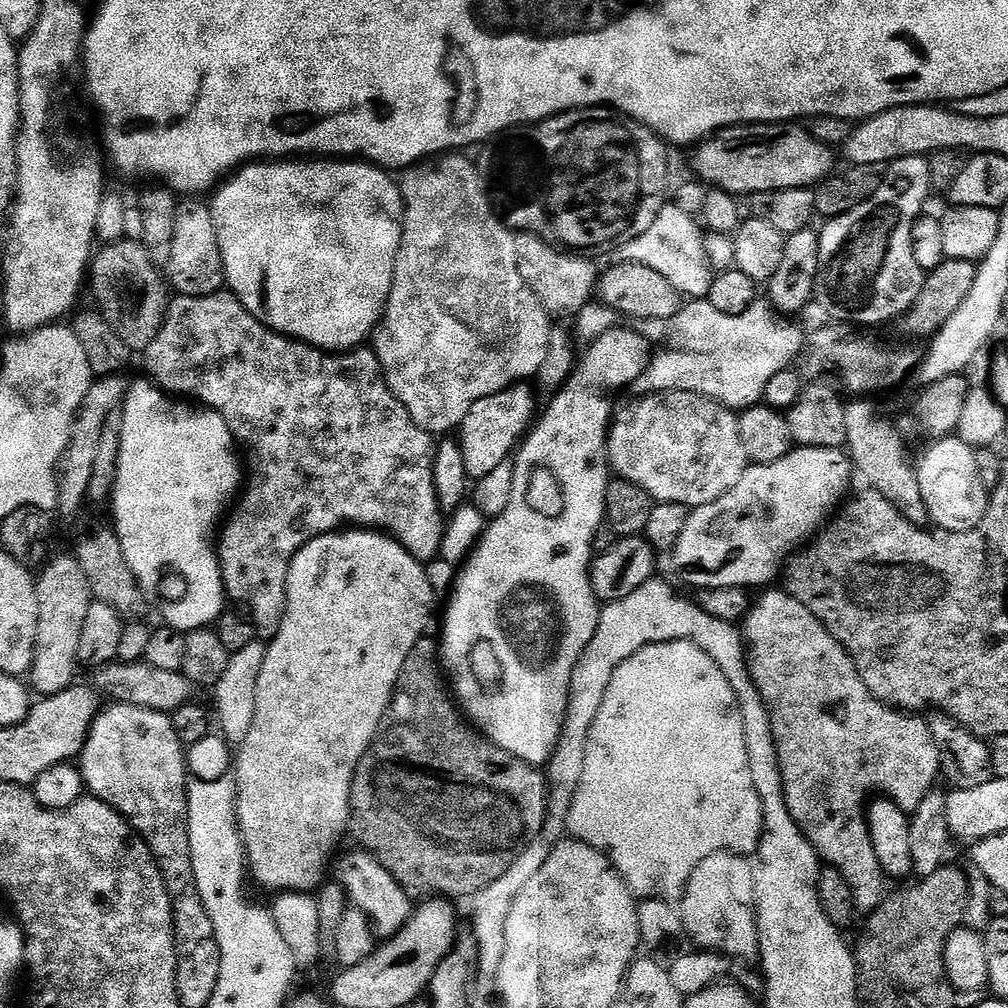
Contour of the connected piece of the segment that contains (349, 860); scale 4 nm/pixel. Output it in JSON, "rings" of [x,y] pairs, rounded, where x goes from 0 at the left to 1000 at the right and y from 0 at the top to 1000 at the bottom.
{"rings":[[[352,843],[337,853],[333,861],[332,872],[335,874],[348,900],[361,906],[369,918],[372,928],[377,931],[388,931],[401,921],[411,904],[410,894],[399,878],[373,854],[366,845]]]}

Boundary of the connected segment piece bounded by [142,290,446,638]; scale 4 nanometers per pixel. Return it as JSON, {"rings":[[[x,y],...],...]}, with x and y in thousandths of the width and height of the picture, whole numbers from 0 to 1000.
{"rings":[[[226,288],[213,290],[207,294],[175,292],[172,295],[172,298],[167,302],[167,314],[164,315],[159,330],[156,328],[147,344],[142,346],[143,361],[147,364],[148,371],[152,373],[148,374],[162,388],[168,391],[180,389],[183,392],[180,394],[189,395],[215,409],[230,428],[230,436],[234,438],[240,448],[242,444],[243,450],[246,451],[244,479],[241,481],[240,491],[237,493],[238,501],[235,502],[234,509],[232,509],[232,504],[229,511],[225,513],[226,521],[224,521],[224,516],[217,529],[216,551],[225,594],[245,606],[259,632],[269,633],[278,624],[286,588],[284,577],[290,556],[296,550],[296,546],[300,546],[300,542],[307,540],[313,532],[320,532],[322,528],[334,527],[338,522],[368,522],[370,525],[388,532],[415,557],[426,558],[425,556],[434,555],[437,552],[437,540],[440,536],[442,512],[435,498],[431,482],[431,458],[429,457],[429,453],[433,450],[431,433],[422,425],[416,425],[413,422],[411,415],[407,415],[403,403],[399,403],[399,399],[395,399],[393,392],[385,386],[385,380],[381,377],[381,370],[377,367],[373,350],[368,344],[358,343],[343,349],[323,349],[311,345],[310,342],[302,341],[299,337],[291,337],[289,333],[282,333],[279,329],[273,329],[271,325],[265,325],[255,313],[248,312],[248,308],[244,308],[244,304],[240,304],[240,300]]]}

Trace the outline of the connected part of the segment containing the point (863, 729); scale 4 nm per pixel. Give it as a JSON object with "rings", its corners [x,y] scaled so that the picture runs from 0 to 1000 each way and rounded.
{"rings":[[[766,585],[755,586],[753,588],[755,591],[751,595],[749,592],[748,598],[741,604],[740,610],[736,615],[736,620],[738,619],[738,623],[736,622],[736,634],[740,640],[742,669],[746,672],[746,680],[750,682],[750,687],[754,689],[762,705],[763,720],[767,736],[770,738],[770,751],[774,761],[774,772],[778,781],[780,800],[784,804],[788,815],[794,820],[795,827],[806,836],[806,842],[810,844],[814,854],[820,860],[831,863],[831,867],[835,867],[835,871],[839,871],[839,879],[843,879],[843,887],[847,887],[847,899],[850,906],[864,907],[877,894],[879,870],[875,859],[871,855],[871,847],[867,847],[867,839],[863,835],[859,799],[866,788],[876,788],[880,793],[887,795],[896,806],[902,808],[908,806],[911,799],[921,791],[922,786],[930,781],[929,770],[931,774],[931,771],[934,769],[933,749],[927,740],[920,717],[916,713],[913,715],[909,711],[912,709],[883,702],[877,695],[868,694],[863,687],[859,685],[857,678],[853,676],[853,671],[849,668],[849,662],[843,652],[841,652],[841,647],[816,623],[813,616],[809,615],[800,603],[788,592],[783,591],[781,587],[777,585],[771,585],[771,587],[762,586]]]}

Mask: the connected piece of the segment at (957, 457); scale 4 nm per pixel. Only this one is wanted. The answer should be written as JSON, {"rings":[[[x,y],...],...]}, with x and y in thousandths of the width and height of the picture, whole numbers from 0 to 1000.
{"rings":[[[933,435],[926,440],[907,464],[921,515],[938,528],[960,528],[972,521],[982,495],[981,485],[972,473],[973,461],[968,460],[969,449],[951,435]]]}

